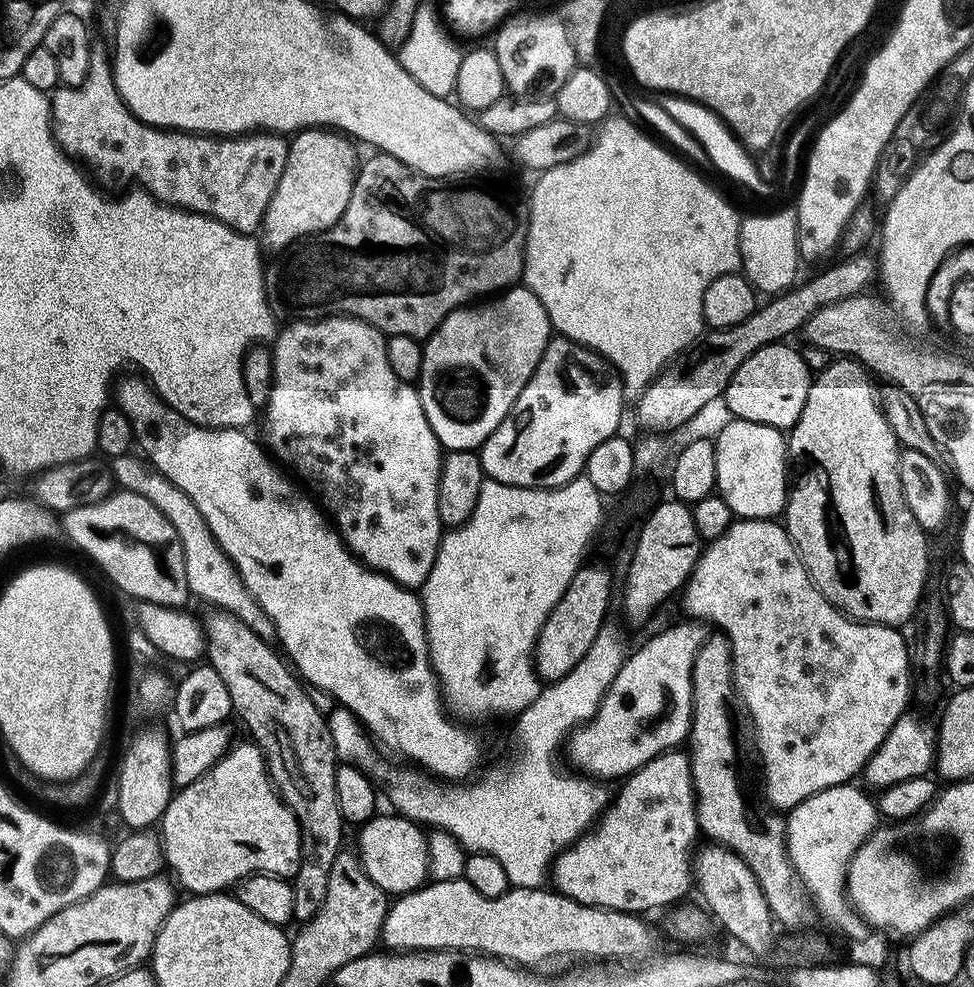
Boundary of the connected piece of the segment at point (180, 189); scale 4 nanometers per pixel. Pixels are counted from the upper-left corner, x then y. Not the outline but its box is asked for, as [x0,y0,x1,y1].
[50,51,288,234]

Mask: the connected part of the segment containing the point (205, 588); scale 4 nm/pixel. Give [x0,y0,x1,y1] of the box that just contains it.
[110,452,275,641]

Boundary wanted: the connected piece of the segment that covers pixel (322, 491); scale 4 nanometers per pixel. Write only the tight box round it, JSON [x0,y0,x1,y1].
[262,315,444,589]

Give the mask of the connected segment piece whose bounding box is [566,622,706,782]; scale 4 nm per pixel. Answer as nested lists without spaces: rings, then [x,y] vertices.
[[[700,622],[672,624],[652,636],[636,653],[629,655],[618,670],[614,682],[606,690],[598,710],[591,720],[585,720],[566,741],[571,767],[589,778],[609,782],[615,776],[627,778],[646,762],[658,758],[663,752],[679,749],[692,730],[692,667],[698,650],[706,639],[705,625]]]

